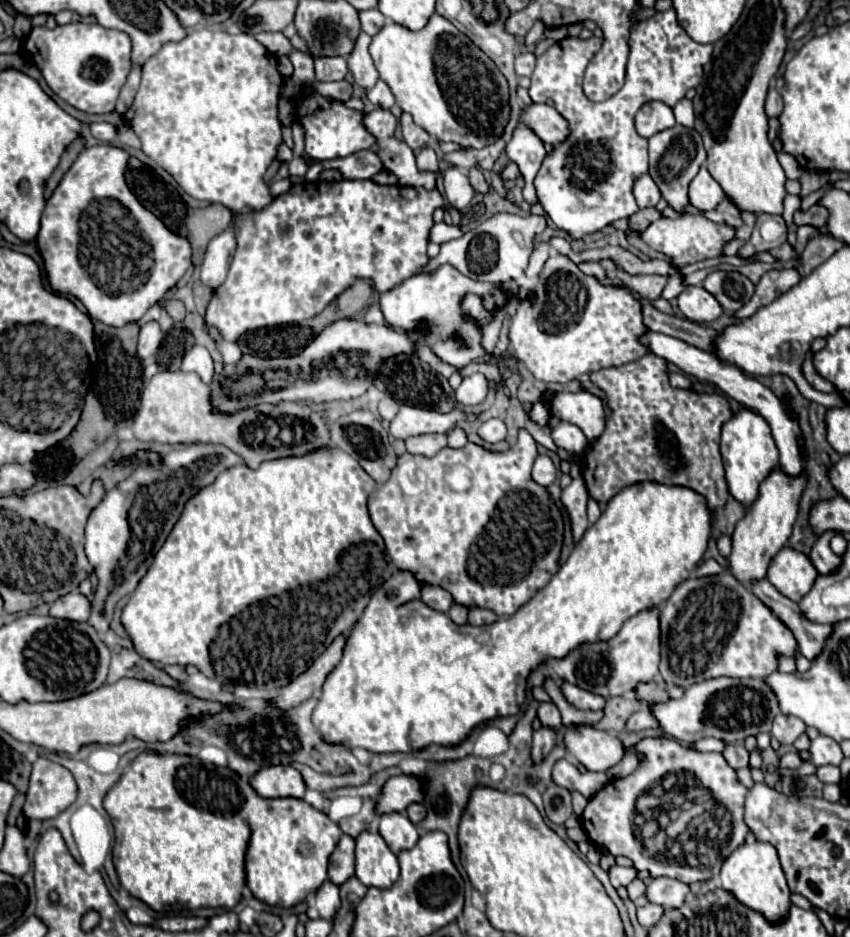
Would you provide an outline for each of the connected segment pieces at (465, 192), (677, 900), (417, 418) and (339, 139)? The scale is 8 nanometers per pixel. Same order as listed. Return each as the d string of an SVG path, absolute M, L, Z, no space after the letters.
M457 166L445 170L445 198L453 208L457 210L467 208L473 200L473 194L475 190L471 188L469 178Z
M655 878L647 886L647 898L655 904L661 904L665 908L681 908L687 894L689 894L689 884L671 880L671 878Z
M401 406L399 414L391 422L389 432L401 440L419 436L419 434L449 432L461 418L467 418L467 414L463 414L463 412L441 414L435 410L423 410L423 408L415 408L415 406Z
M317 94L307 96L307 100L299 102L297 116L301 124L305 126L305 152L313 160L335 160L345 158L349 154L355 154L359 150L367 150L375 144L375 138L361 126L363 114L359 110L351 110L343 106L343 102L337 102L333 98L323 98Z

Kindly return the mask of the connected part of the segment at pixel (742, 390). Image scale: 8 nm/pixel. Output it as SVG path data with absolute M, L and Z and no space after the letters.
M647 332L641 342L645 342L645 346L655 352L657 356L665 358L667 362L679 366L683 372L703 380L703 382L709 382L709 384L715 384L717 388L721 388L723 394L727 394L729 398L737 400L739 404L743 404L745 408L761 414L767 424L771 426L771 434L773 434L773 440L779 448L779 468L783 474L791 476L791 478L797 478L803 474L805 470L805 458L803 458L803 452L801 452L801 446L799 446L799 440L801 440L801 428L799 428L799 422L793 418L789 406L777 398L767 386L763 386L759 380L755 380L753 376L747 376L743 370L739 370L737 366L733 366L731 362L725 362L721 358L717 358L715 354L709 354L709 352L703 352L703 350L697 350L695 346L689 346L687 342L681 342L677 338L671 338L671 336L665 336L665 334L657 334L657 332Z

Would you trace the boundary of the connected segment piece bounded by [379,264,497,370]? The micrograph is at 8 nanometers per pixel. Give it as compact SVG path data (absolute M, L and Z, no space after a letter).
M451 264L439 266L433 276L421 276L421 274L411 276L399 288L381 294L379 302L381 302L381 310L383 310L385 320L389 324L393 324L395 328L413 330L421 322L435 326L435 330L423 330L425 344L445 364L451 364L453 368L461 370L461 368L475 364L475 362L477 364L489 364L495 360L495 356L489 354L481 346L481 332L483 332L481 326L475 324L473 320L467 320L467 318L463 318L463 324L461 324L461 300L465 294L477 294L487 312L491 312L493 306L497 304L497 286L493 286L489 282L477 282L473 278L467 278L457 268L453 268Z

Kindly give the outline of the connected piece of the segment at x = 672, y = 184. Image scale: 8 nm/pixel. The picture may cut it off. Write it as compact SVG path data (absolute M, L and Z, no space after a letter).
M675 124L673 128L657 132L655 136L649 138L649 176L655 180L655 184L661 190L661 196L675 212L685 214L685 208L689 206L687 188L703 162L705 162L703 140L701 140L701 134L695 132L693 128Z

